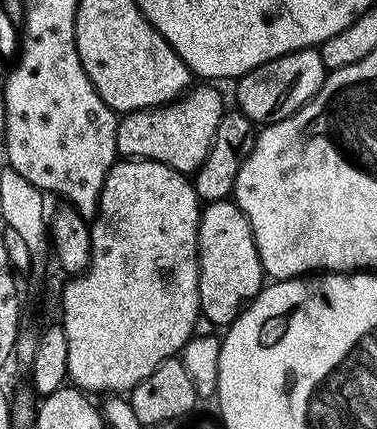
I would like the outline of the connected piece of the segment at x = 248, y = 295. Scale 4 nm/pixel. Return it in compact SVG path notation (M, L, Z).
M232 199L205 204L197 235L201 316L228 326L263 287L263 269L249 220Z

